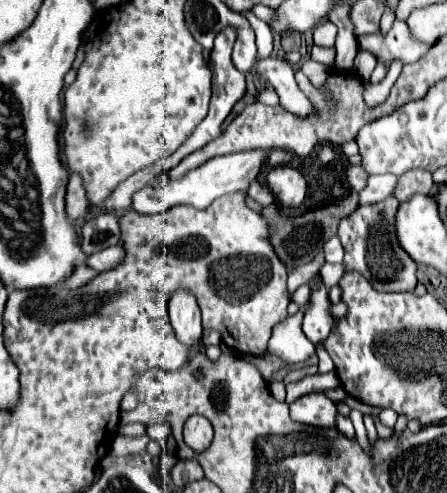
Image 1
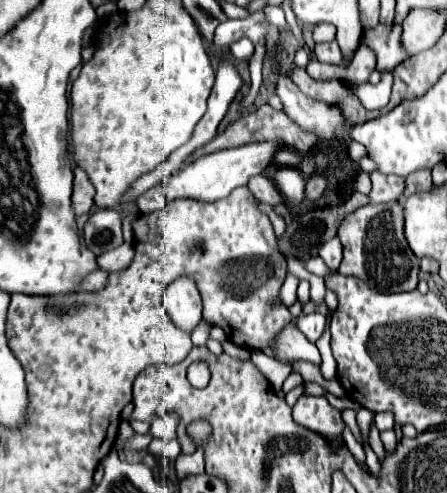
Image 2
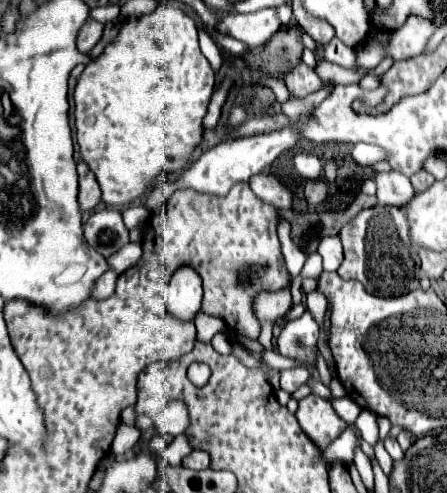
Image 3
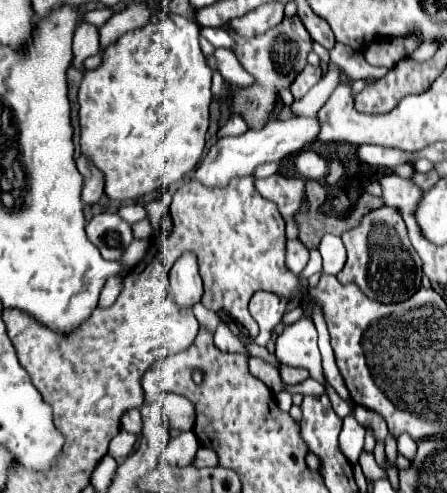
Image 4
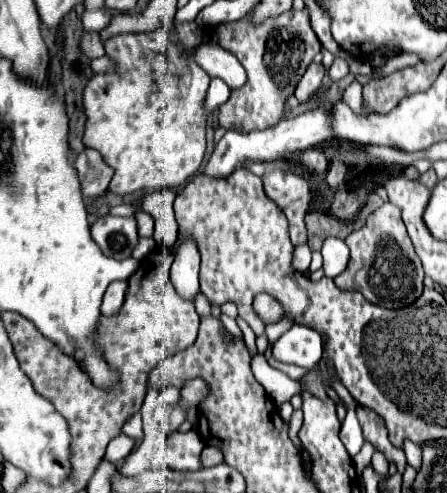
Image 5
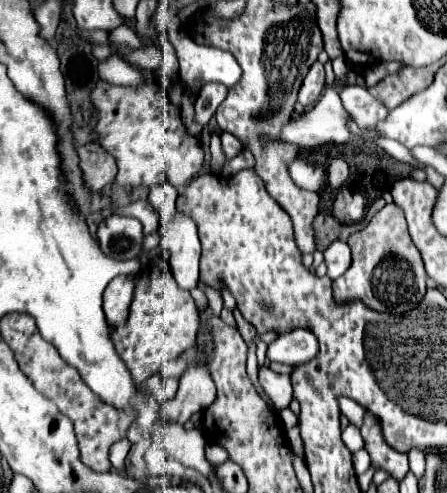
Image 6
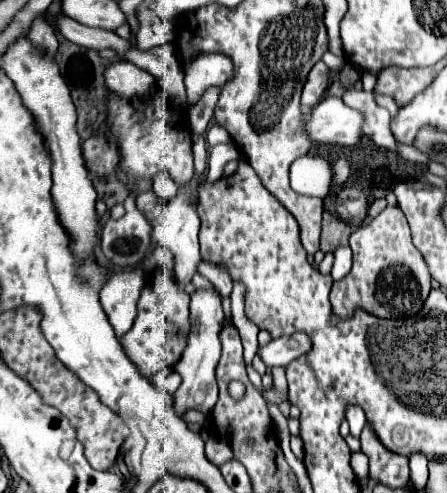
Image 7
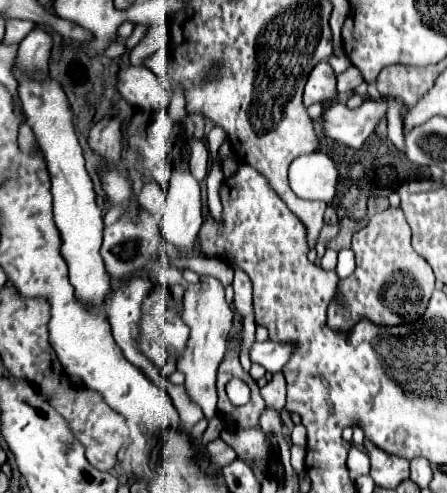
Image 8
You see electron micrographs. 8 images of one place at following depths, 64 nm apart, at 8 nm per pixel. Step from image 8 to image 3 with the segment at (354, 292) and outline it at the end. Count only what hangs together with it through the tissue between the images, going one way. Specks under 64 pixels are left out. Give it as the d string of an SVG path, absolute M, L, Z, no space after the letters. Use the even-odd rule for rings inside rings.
M376 206L360 212L352 224L340 230L340 240L344 244L344 262L338 268L338 276L342 280L358 280L366 292L380 298L404 296L420 286L420 258L412 248L408 220L400 208Z

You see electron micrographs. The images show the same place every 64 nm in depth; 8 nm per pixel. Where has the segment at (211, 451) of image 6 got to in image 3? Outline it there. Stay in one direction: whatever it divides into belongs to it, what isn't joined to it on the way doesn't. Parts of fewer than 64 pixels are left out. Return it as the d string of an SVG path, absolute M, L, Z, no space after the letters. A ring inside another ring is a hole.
M194 450L188 458L184 458L182 466L192 468L192 470L204 470L210 466L210 454L204 450Z

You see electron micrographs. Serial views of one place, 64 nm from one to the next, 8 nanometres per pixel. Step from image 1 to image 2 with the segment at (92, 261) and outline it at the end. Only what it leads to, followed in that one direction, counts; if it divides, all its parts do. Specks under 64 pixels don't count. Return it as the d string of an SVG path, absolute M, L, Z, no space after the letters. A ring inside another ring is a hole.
M124 242L120 248L112 250L112 252L104 252L100 254L100 268L104 268L106 272L118 272L130 266L132 258L134 258L136 250L132 242Z

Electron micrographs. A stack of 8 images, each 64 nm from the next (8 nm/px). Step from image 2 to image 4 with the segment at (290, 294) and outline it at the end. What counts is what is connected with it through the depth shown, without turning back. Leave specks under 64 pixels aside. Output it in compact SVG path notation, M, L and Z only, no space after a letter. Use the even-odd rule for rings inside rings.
M256 292L250 300L250 314L260 326L260 334L254 338L258 346L266 346L270 340L270 332L274 326L280 324L284 312L286 312L286 298L276 296L272 292Z

